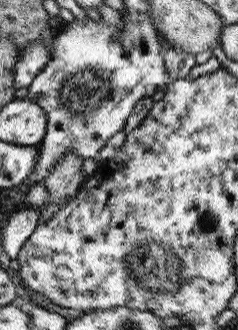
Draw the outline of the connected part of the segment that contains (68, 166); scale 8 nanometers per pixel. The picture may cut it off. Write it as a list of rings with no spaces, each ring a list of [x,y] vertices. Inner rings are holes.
[[[69,152],[51,170],[44,185],[49,194],[48,203],[66,201],[77,195],[81,184],[86,180],[83,177],[83,159],[75,152]]]

